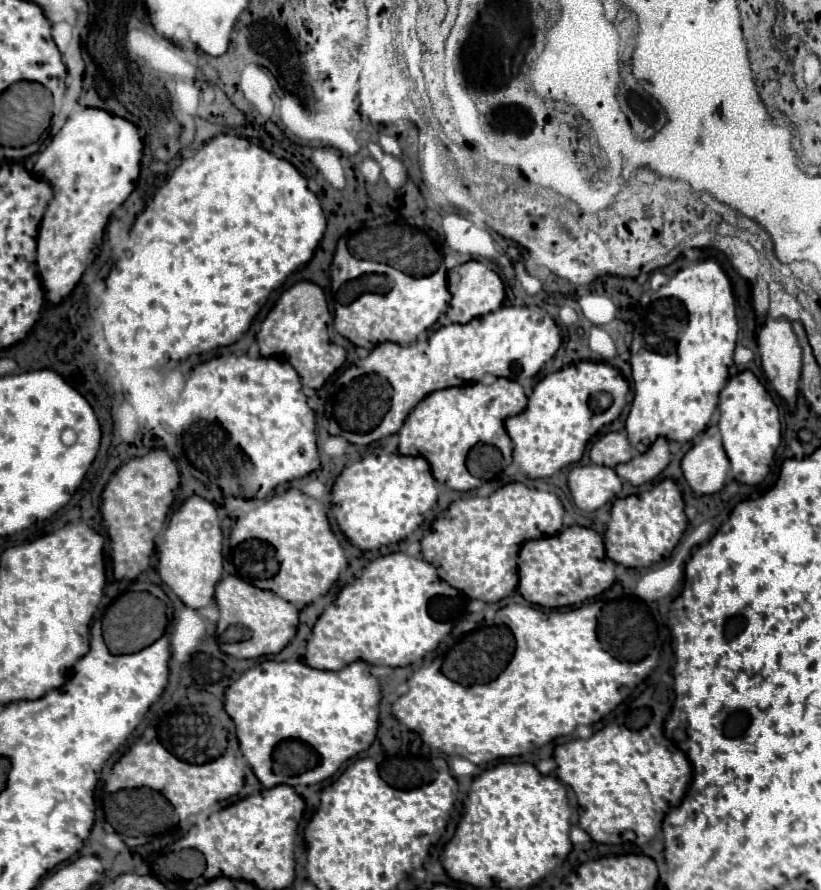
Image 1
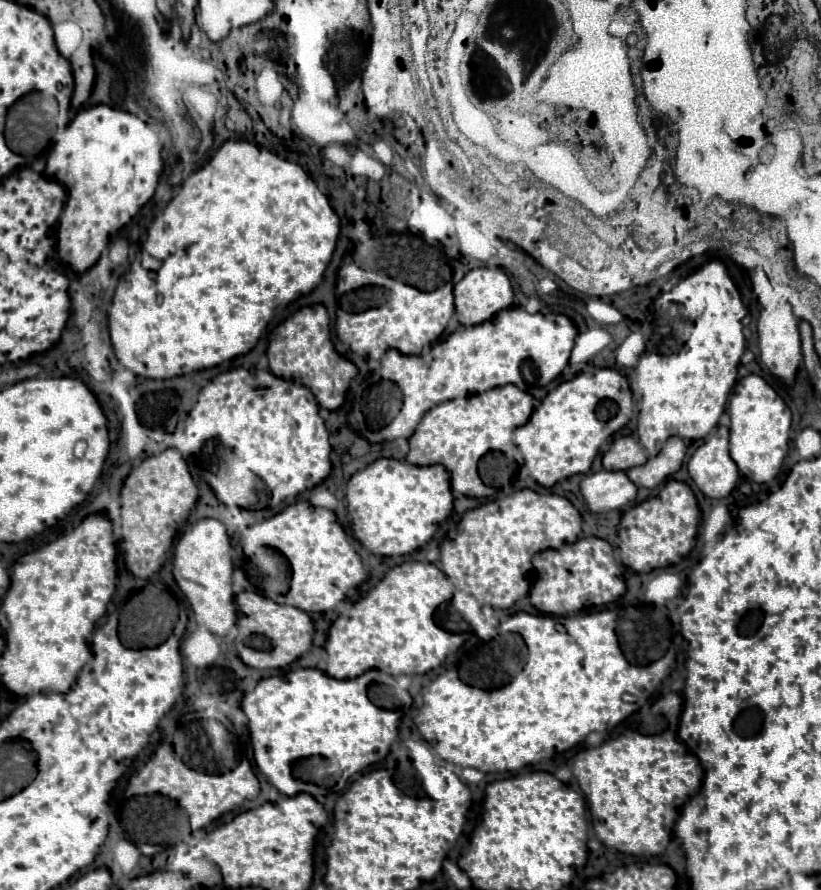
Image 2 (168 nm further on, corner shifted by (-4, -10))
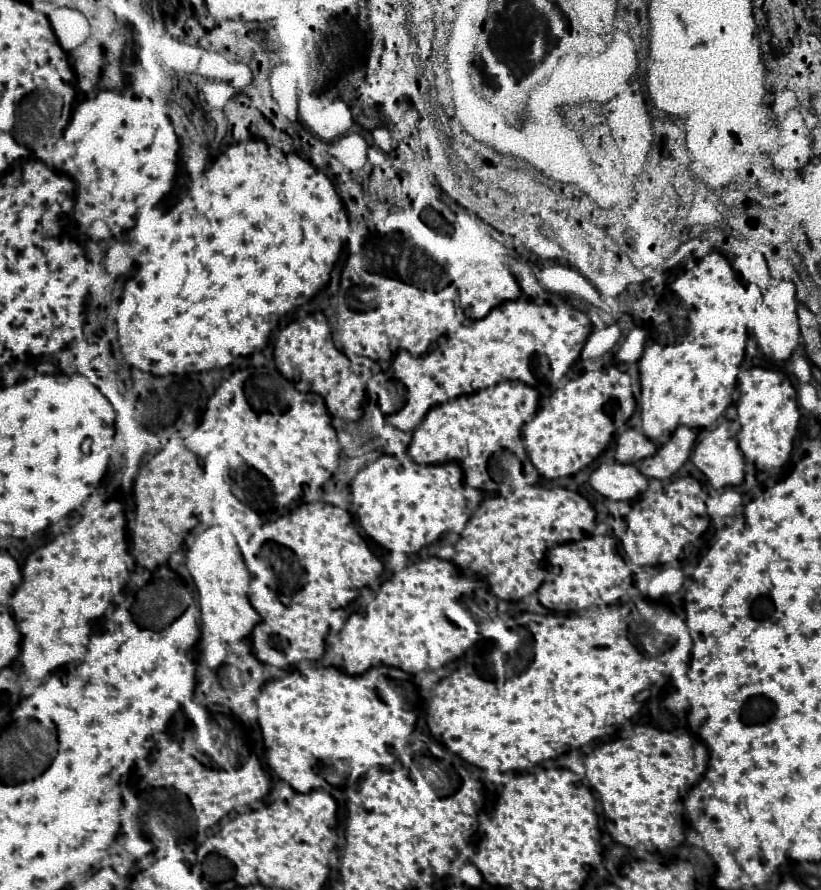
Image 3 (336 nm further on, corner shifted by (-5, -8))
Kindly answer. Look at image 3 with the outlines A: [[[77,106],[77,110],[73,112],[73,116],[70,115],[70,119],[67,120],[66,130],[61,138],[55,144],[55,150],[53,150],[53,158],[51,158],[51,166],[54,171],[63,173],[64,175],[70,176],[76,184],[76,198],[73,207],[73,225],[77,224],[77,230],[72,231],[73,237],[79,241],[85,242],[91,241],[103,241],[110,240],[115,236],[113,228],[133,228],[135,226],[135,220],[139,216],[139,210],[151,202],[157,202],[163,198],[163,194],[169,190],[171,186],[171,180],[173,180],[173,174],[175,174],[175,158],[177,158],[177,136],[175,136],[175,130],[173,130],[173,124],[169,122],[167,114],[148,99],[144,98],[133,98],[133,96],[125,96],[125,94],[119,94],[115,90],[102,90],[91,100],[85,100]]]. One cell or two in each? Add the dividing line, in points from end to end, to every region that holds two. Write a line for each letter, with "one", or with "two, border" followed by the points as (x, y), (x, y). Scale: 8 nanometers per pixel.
A: one

